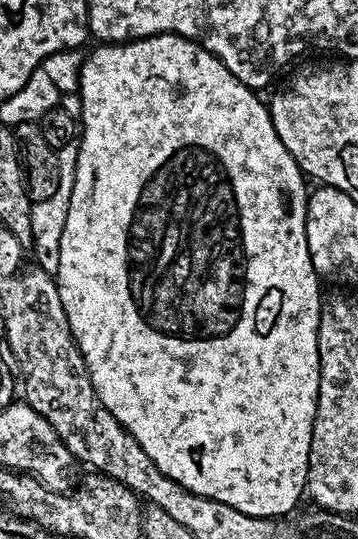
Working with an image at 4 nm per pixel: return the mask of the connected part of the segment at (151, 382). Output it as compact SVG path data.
M151 35L145 39L134 39L131 43L113 43L111 45L96 45L84 56L84 64L80 70L80 111L78 110L78 123L82 130L78 135L78 157L76 158L76 172L74 173L74 189L70 193L70 213L66 213L66 229L62 229L62 249L58 253L58 269L54 276L58 297L62 297L62 309L66 309L66 317L70 321L70 329L76 338L78 349L86 361L86 369L90 373L90 381L106 409L114 413L114 417L129 431L146 449L146 457L166 473L178 485L190 489L207 499L222 501L222 505L230 505L238 509L238 513L253 515L259 519L274 519L287 516L297 510L296 502L300 495L305 494L308 482L308 458L310 457L310 437L314 425L314 413L316 412L316 398L318 397L318 381L320 380L320 358L318 357L318 321L320 320L320 295L321 280L318 278L310 249L306 241L306 221L308 220L308 196L309 184L300 167L290 157L286 145L278 137L278 133L272 124L272 115L268 112L265 100L260 100L253 88L247 87L218 57L214 57L204 47L199 47L194 41L184 39L181 35Z

